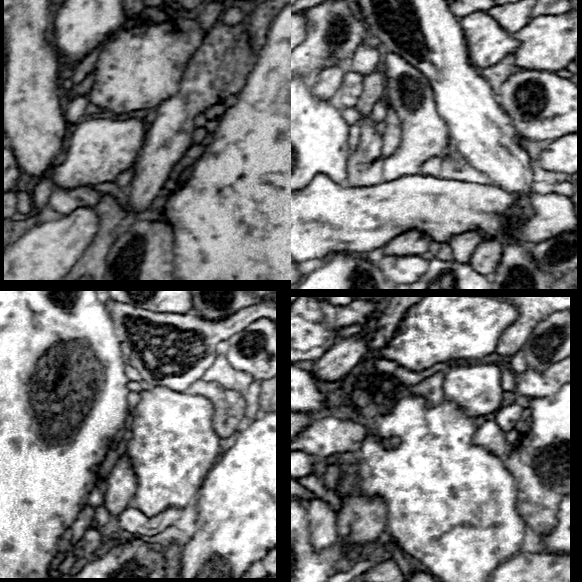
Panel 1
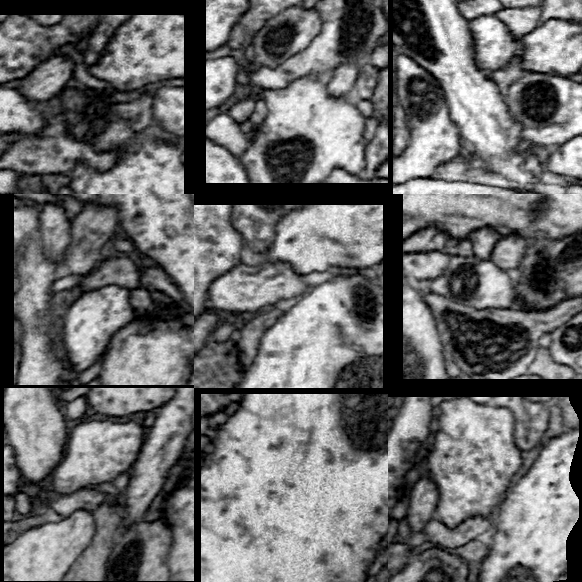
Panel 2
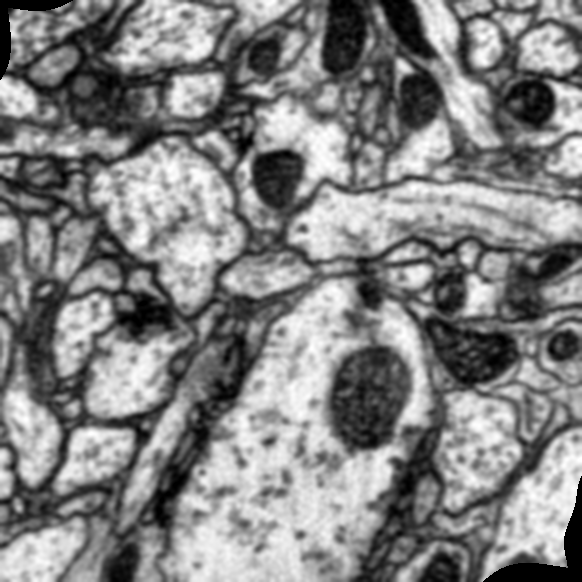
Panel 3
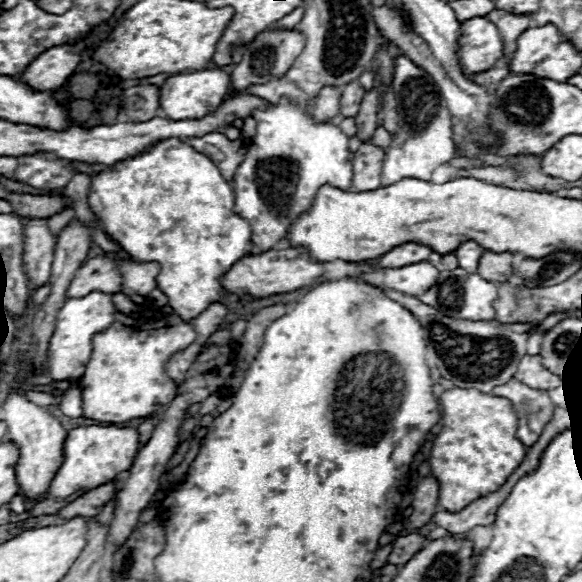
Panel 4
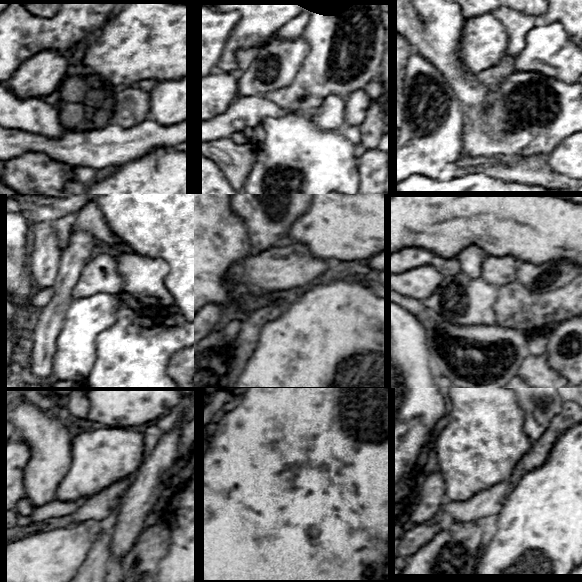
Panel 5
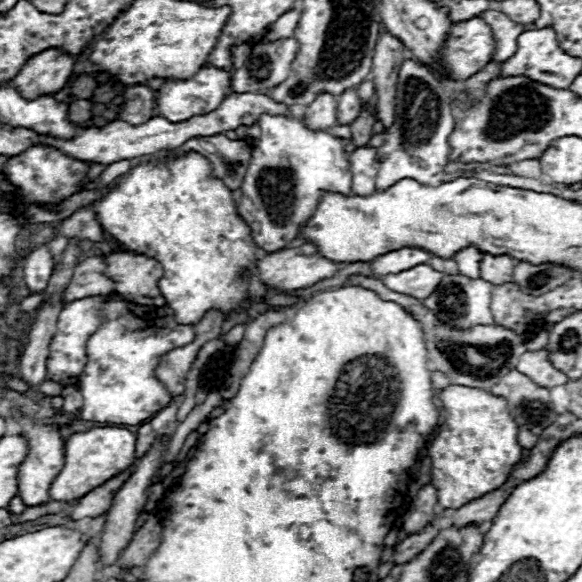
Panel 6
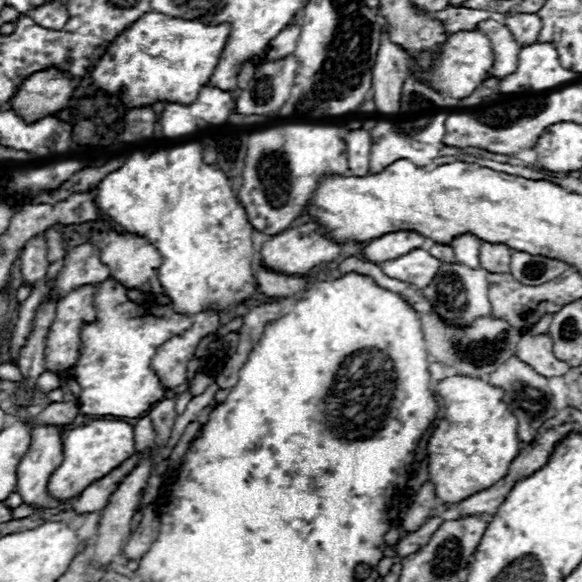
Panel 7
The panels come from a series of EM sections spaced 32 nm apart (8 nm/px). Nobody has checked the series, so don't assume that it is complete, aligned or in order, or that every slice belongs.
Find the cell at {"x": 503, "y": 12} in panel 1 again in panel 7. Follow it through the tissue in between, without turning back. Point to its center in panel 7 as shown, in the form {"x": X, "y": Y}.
{"x": 505, "y": 50}

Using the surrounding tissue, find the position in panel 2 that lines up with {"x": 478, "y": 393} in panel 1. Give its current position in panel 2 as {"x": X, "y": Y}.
{"x": 211, "y": 84}

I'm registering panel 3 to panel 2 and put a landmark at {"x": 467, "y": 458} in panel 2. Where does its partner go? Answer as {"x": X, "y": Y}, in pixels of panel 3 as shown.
{"x": 471, "y": 449}

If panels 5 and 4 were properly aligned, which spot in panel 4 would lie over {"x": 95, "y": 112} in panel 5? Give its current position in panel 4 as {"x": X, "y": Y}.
{"x": 104, "y": 109}

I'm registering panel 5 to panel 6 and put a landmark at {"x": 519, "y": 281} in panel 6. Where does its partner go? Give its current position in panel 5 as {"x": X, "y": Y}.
{"x": 521, "y": 283}

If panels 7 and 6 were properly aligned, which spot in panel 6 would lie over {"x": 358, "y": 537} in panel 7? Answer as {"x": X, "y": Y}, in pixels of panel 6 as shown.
{"x": 359, "y": 541}

